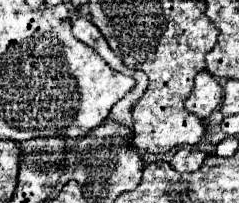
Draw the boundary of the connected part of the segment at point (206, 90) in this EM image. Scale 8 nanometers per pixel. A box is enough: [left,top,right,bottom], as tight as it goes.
[184,70,222,120]

